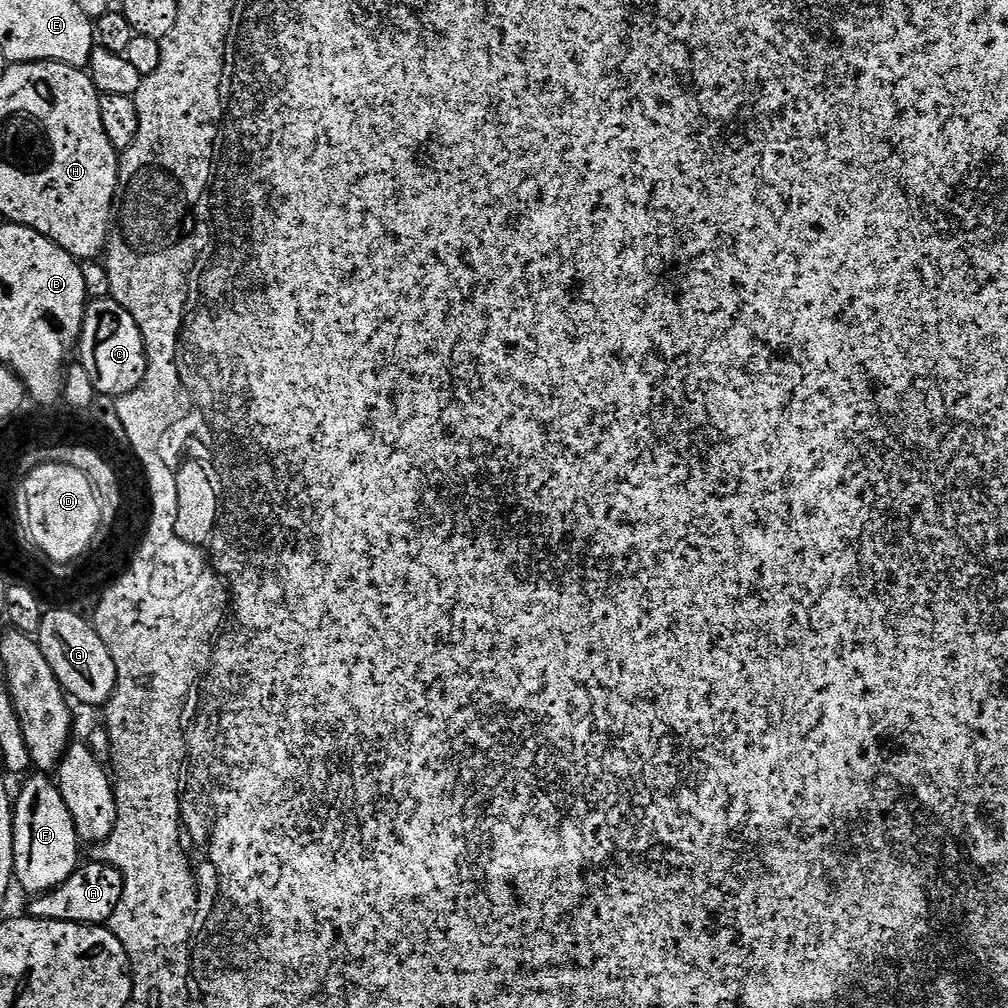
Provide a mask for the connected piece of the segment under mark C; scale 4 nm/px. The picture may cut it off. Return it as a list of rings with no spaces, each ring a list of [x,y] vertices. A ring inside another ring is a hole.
[[[111,298],[92,300],[84,317],[84,326],[87,335],[92,335],[90,369],[97,393],[101,397],[119,398],[142,388],[148,377],[148,348],[132,315]]]

